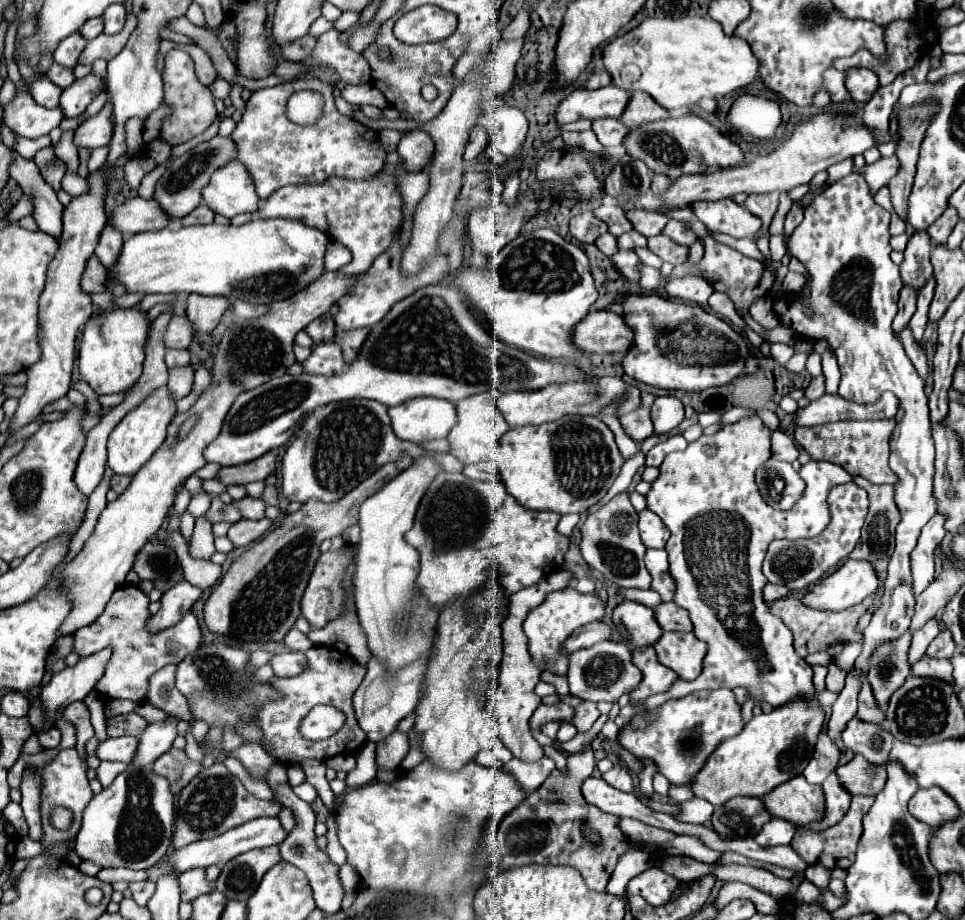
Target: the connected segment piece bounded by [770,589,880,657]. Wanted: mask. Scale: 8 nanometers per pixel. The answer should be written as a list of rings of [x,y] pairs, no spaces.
[[[880,589],[876,591],[876,595],[864,599],[864,603],[860,603],[860,605],[856,605],[856,607],[848,607],[848,609],[844,609],[842,613],[828,613],[828,611],[810,609],[810,607],[806,607],[800,599],[796,599],[796,597],[778,599],[778,601],[772,603],[770,609],[774,611],[774,615],[780,615],[782,621],[784,621],[784,623],[788,625],[788,629],[792,631],[792,635],[794,635],[794,649],[798,651],[798,655],[800,655],[800,657],[808,657],[810,653],[816,653],[820,645],[832,643],[832,641],[838,639],[838,637],[842,637],[842,639],[846,639],[846,641],[858,641],[858,639],[862,637],[862,635],[858,635],[858,633],[854,631],[854,627],[856,627],[856,623],[858,623],[858,617],[872,605],[872,601],[874,601],[878,595],[880,595]]]

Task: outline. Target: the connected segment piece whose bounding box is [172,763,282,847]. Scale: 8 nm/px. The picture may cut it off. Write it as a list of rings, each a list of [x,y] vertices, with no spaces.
[[[214,763],[212,767],[206,767],[196,775],[180,793],[180,803],[176,811],[176,827],[174,827],[174,837],[172,843],[174,847],[184,847],[192,841],[208,839],[222,835],[224,831],[238,827],[250,819],[256,817],[276,817],[280,813],[282,805],[276,801],[264,801],[248,793],[224,765]]]

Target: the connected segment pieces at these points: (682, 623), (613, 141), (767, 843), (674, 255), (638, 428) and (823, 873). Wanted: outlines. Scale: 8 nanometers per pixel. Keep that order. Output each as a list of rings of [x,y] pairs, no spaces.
[[[658,603],[652,609],[654,609],[656,621],[664,631],[692,631],[688,611],[684,611],[676,603]]]
[[[594,119],[592,129],[604,147],[620,145],[624,141],[624,135],[628,133],[628,129],[618,119]]]
[[[772,819],[764,825],[764,829],[756,835],[756,843],[760,847],[774,847],[774,845],[790,845],[796,827],[784,819]]]
[[[660,233],[660,235],[656,235],[656,237],[650,237],[650,239],[648,239],[648,249],[650,249],[652,253],[656,253],[662,261],[668,261],[668,263],[672,263],[672,265],[684,263],[684,261],[688,259],[688,253],[690,253],[688,247],[684,247],[684,245],[680,245],[680,243],[676,243],[676,241],[672,241],[672,239],[670,239],[668,235],[664,235],[664,233]]]
[[[644,393],[642,395],[642,407],[638,411],[632,411],[632,413],[626,413],[620,417],[620,425],[624,429],[624,433],[636,441],[636,443],[642,443],[644,439],[648,439],[652,435],[652,421],[650,421],[650,405],[652,401],[656,399],[654,395],[648,395]]]
[[[808,867],[808,869],[804,871],[804,875],[806,875],[806,879],[812,881],[814,885],[818,885],[818,887],[828,887],[828,881],[830,881],[830,871],[828,871],[828,869],[824,869],[824,867]]]

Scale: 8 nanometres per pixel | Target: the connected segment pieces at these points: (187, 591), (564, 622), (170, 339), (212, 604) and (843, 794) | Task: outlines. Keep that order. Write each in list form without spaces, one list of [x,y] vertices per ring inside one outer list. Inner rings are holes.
[[[180,579],[174,587],[170,587],[160,603],[160,611],[156,615],[152,615],[152,619],[148,621],[148,629],[150,631],[162,631],[172,627],[176,621],[180,621],[180,615],[184,611],[190,611],[190,607],[194,605],[194,601],[202,595],[202,589],[188,583],[186,579]]]
[[[566,587],[566,589],[560,589],[560,591],[552,591],[546,595],[546,599],[534,607],[526,621],[524,621],[524,633],[528,637],[528,651],[532,655],[534,661],[542,661],[544,657],[550,661],[550,671],[552,673],[560,673],[560,675],[566,675],[566,669],[568,669],[568,657],[560,655],[560,645],[562,641],[578,627],[586,625],[586,623],[592,623],[600,617],[606,615],[606,607],[600,603],[600,599],[596,595],[584,595],[584,593],[578,593],[574,587]]]
[[[174,315],[166,333],[164,333],[164,345],[166,349],[186,349],[194,337],[194,329],[188,323],[186,317]]]
[[[402,459],[400,463],[388,463],[338,501],[322,503],[318,499],[310,499],[296,513],[288,513],[282,525],[276,527],[274,531],[270,531],[274,521],[266,517],[260,521],[242,519],[234,523],[228,531],[228,539],[236,547],[246,547],[254,541],[256,543],[240,559],[232,563],[226,577],[222,577],[222,581],[206,601],[204,605],[206,627],[216,635],[232,639],[234,643],[284,641],[284,635],[294,627],[296,619],[300,617],[300,601],[308,585],[312,567],[320,555],[318,553],[320,543],[324,539],[342,535],[346,527],[358,523],[358,505],[364,503],[368,497],[372,497],[376,491],[380,491],[390,479],[398,475],[398,471],[404,471],[410,465],[412,465],[410,459]]]
[[[832,771],[828,775],[828,779],[822,783],[822,787],[826,789],[826,815],[824,815],[824,823],[816,823],[816,827],[810,827],[810,829],[832,827],[834,823],[838,823],[846,815],[846,811],[850,807],[850,801],[852,801],[852,795],[838,781],[836,771]]]

